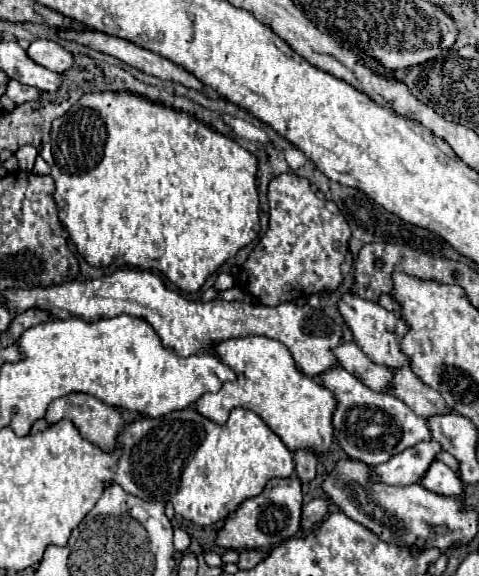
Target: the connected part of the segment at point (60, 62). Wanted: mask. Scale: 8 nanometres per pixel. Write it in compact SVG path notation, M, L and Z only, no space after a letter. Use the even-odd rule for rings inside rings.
M35 39L29 45L27 55L35 63L39 63L51 71L57 71L57 73L65 73L73 65L73 55L69 51L65 51L59 43L49 41L49 39Z

